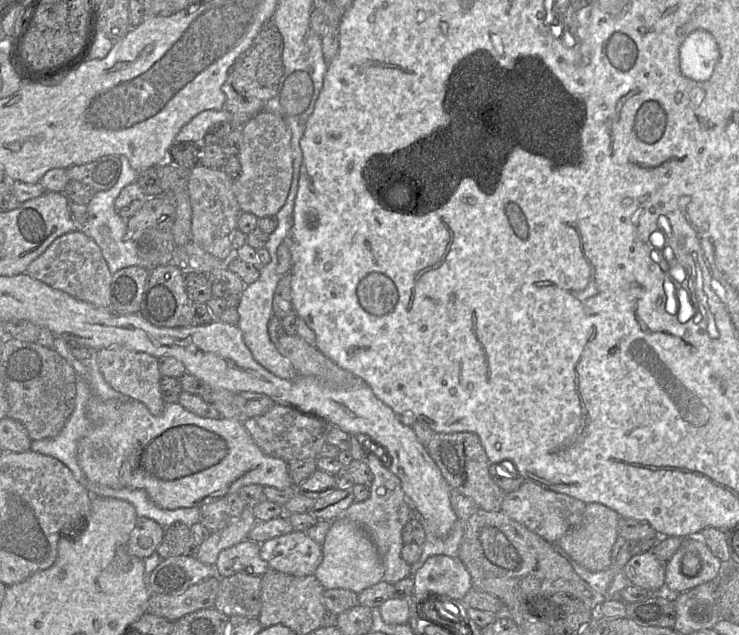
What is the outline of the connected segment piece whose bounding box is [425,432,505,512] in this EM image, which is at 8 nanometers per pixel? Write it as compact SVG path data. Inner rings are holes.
M472 432L436 433L425 446L450 488L471 498L480 509L498 512L505 493L489 473L491 464L479 437Z

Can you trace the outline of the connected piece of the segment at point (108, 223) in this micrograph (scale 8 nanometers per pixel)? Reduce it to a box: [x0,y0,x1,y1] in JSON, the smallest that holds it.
[81,155,154,274]

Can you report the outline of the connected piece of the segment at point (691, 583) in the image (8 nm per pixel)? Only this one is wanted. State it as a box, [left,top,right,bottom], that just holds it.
[665,536,721,594]

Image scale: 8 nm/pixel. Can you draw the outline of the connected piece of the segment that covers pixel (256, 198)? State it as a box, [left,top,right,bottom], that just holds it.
[233,110,293,218]

